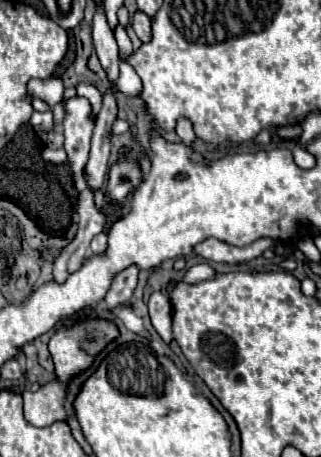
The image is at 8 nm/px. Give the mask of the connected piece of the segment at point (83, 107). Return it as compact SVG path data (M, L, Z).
M73 97L65 105L67 117L63 121L63 133L65 133L65 151L67 151L67 165L73 177L73 183L77 183L83 177L83 167L89 159L89 143L95 123L89 119L89 101L81 97Z

